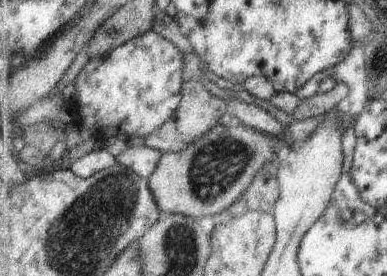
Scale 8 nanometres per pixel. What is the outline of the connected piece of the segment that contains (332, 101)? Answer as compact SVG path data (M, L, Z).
M340 82L331 92L319 93L314 97L302 100L300 106L294 110L292 119L294 121L304 121L326 115L332 110L341 107L349 95L350 88L348 88L348 84L346 82Z

